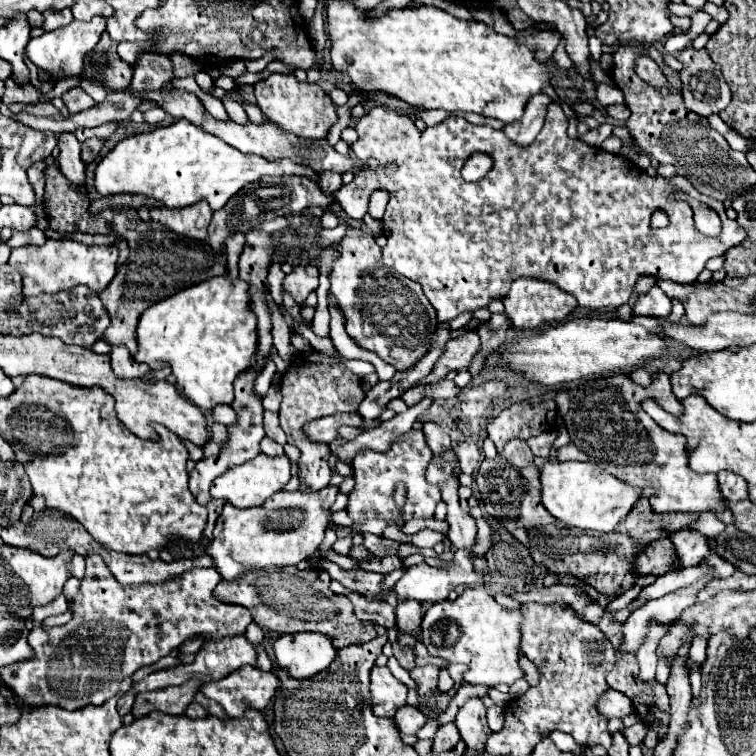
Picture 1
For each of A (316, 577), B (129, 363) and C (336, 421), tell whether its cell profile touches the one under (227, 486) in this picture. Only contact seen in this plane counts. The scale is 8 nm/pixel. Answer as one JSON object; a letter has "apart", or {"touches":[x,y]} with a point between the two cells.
{"A":"apart","B":"apart","C":"apart"}

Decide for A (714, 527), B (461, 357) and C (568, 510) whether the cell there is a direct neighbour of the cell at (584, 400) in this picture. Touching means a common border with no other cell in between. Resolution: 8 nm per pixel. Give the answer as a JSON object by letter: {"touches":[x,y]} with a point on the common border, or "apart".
{"A":{"touches":[707,512]},"B":"apart","C":{"touches":[602,469]}}

